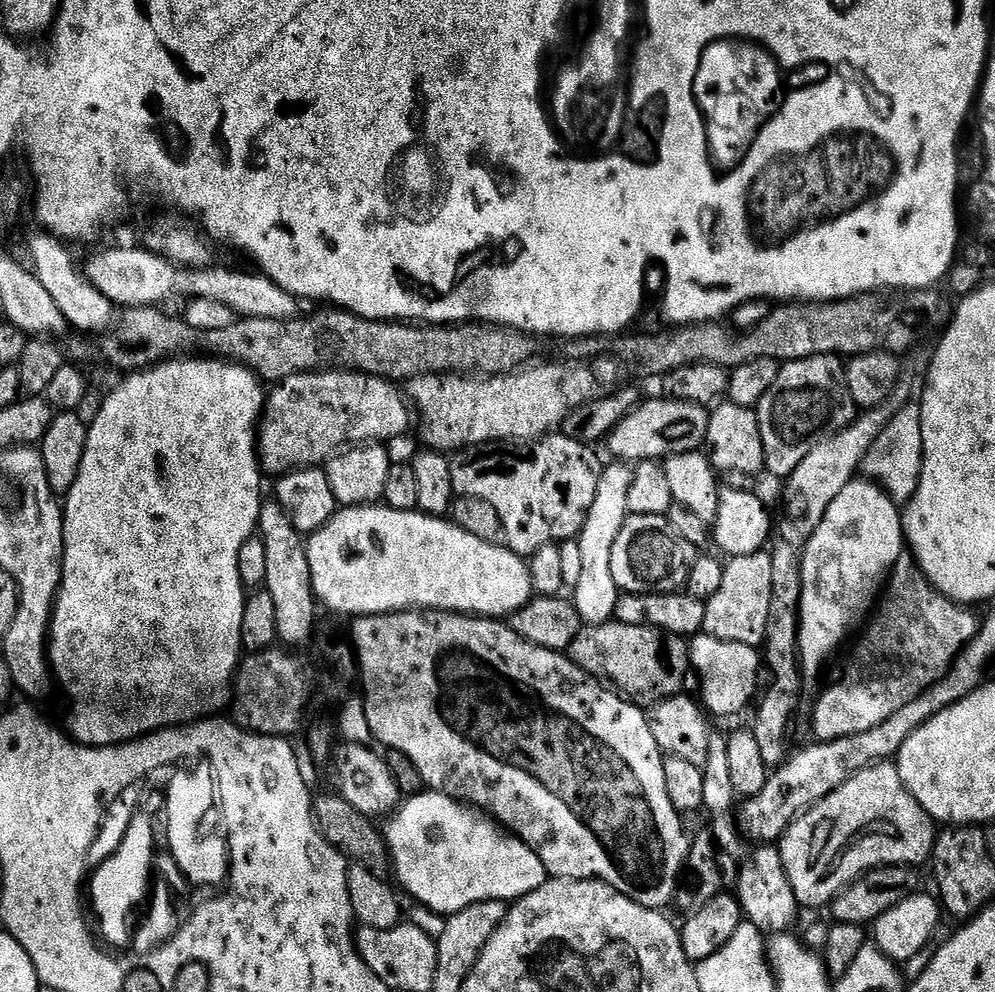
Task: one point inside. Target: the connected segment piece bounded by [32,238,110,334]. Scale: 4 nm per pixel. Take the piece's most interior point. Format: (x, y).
(81, 304)

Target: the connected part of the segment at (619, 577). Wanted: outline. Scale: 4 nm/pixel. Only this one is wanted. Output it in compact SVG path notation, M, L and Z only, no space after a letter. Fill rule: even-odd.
M629 515L628 521L618 530L618 538L614 538L614 550L610 554L610 574L614 578L617 589L630 596L645 596L655 592L675 592L685 587L690 571L690 549L680 543L678 537L668 530L668 522L662 516Z

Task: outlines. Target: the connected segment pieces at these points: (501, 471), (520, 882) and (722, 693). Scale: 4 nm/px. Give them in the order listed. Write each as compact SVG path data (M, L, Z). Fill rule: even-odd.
M549 434L527 446L481 446L465 448L451 457L448 469L452 491L457 497L469 496L488 502L500 519L503 543L515 556L531 558L547 544L559 545L560 540L575 541L594 502L598 468L591 464L589 445Z
M424 790L421 793L421 796L412 796L408 801L405 799L392 812L387 821L388 829L383 829L382 836L388 848L391 871L396 871L397 882L422 907L437 912L440 918L447 918L478 902L515 902L544 884L546 873L534 850L530 850L515 836L497 827L485 813L467 804L461 804L458 800L451 800L441 792Z
M707 634L691 637L690 668L695 675L696 672L700 675L699 699L703 707L716 716L736 716L748 703L751 705L758 692L756 683L759 682L760 676L762 680L762 656L756 648L714 639Z

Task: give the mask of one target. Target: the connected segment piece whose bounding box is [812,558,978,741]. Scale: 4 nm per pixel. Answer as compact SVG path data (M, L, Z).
M902 558L892 568L891 573L878 597L878 603L875 605L874 611L871 613L870 619L867 621L868 629L864 632L864 637L860 640L860 645L852 652L852 657L848 660L848 665L844 668L844 673L841 674L840 680L836 680L820 697L816 700L816 705L812 708L812 732L817 741L821 740L837 740L838 738L846 738L850 734L862 734L862 730L874 730L874 726L880 725L881 722L886 722L890 714L895 714L902 706L905 706L915 696L923 694L931 687L943 679L947 674L951 665L955 662L956 656L963 648L971 642L971 638L975 635L978 627L978 620L971 616L971 611L965 610L961 605L952 603L951 600L945 599L928 583L920 573L920 567L916 565L915 560L911 558Z

